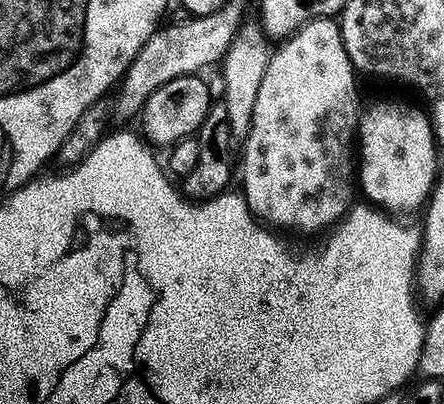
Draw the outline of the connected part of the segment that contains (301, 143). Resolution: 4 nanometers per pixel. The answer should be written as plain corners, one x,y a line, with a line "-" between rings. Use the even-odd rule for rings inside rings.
312,18
307,24
303,24
296,29
291,36
283,41
284,44
280,49
273,51
268,58
268,69
262,78
262,86
258,86
258,98
254,102
254,114
250,122
250,130
248,137
242,141
244,148
244,165
239,165
238,176
244,179
244,188
242,187
242,195
248,208
257,221
263,222
265,225
271,226
273,229
289,228
292,232
320,232
331,229
340,223
341,218
345,216
348,209
354,203
352,197
352,188
354,192
354,137
358,132
360,122
360,113
362,104
356,101
356,80
358,81
358,73
352,67
350,58
346,54
346,46
340,37
340,26
335,19
332,18

